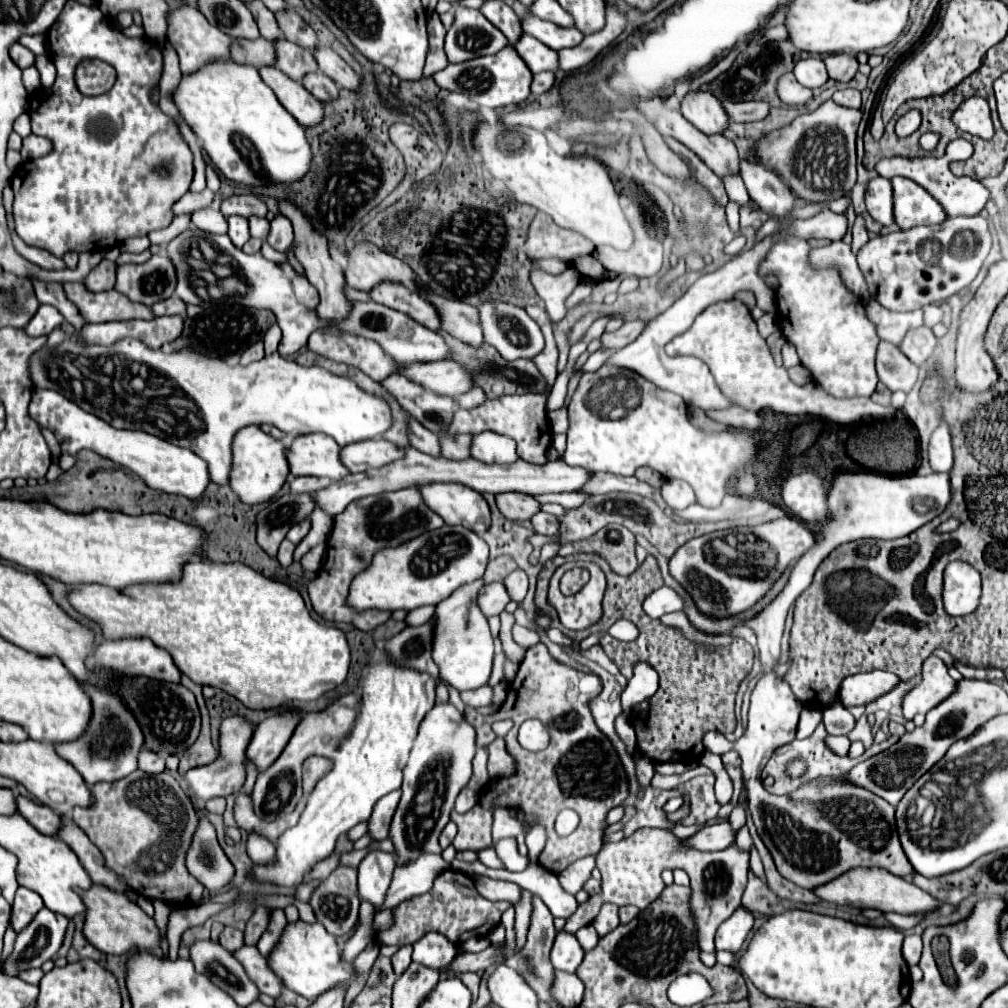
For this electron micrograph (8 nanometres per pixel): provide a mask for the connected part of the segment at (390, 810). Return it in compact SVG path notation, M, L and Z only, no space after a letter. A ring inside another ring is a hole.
M394 790L390 794L386 794L382 800L378 800L378 804L374 806L374 812L370 816L370 824L368 824L368 832L376 838L376 840L384 840L384 836L388 836L388 828L392 822L392 816L396 812L398 800L400 800L402 790Z

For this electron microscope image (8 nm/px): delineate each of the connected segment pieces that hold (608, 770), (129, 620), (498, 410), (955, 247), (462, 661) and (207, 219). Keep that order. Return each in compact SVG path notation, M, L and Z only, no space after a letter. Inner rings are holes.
M540 642L526 650L516 682L508 686L508 696L496 714L482 716L474 708L464 710L466 722L476 730L478 746L492 742L492 722L504 718L514 720L514 728L506 736L506 750L516 760L516 772L496 782L496 786L500 786L502 782L504 788L498 788L502 792L494 800L494 782L490 782L486 788L482 788L478 806L462 816L452 814L452 820L458 824L458 834L452 842L456 850L480 852L492 846L494 808L516 808L538 818L548 836L546 846L540 854L540 864L554 874L562 872L578 858L596 854L602 848L606 812L624 802L628 794L628 784L616 750L612 748L610 740L596 728L588 708L588 702L598 696L600 690L602 682L596 674L582 674L570 666L552 660L548 648ZM528 718L538 718L550 734L550 744L540 752L524 750L516 740L520 724ZM564 808L572 808L580 816L578 828L570 836L558 836L554 830L554 820Z
M194 560L188 562L186 568L182 568L182 580L174 582L174 584L138 584L134 588L122 588L122 590L114 590L114 588L106 588L106 586L98 586L98 584L84 584L84 586L76 586L72 590L68 590L68 602L70 606L80 612L82 616L86 616L88 620L96 622L102 630L102 636L106 640L118 640L118 638L150 638L156 646L168 650L176 662L176 666L182 670L182 674L186 674L190 680L194 680L196 684L208 684L214 688L220 688L224 692L228 692L230 696L238 698L244 706L248 708L278 708L284 710L288 708L290 700L316 700L320 698L324 692L334 690L338 684L342 684L346 680L348 668L350 668L350 650L348 650L348 642L342 630L338 628L330 628L324 624L318 624L316 620L312 620L310 612L306 610L306 604L302 600L302 596L276 580L264 578L262 574L254 572L252 568L244 566L242 562L228 562L228 564L220 564L220 562L204 562L204 560Z
M540 392L540 394L522 394L522 396L500 396L494 400L488 400L476 408L470 410L458 410L454 412L454 420L448 428L450 434L476 434L476 432L484 432L484 430L492 430L504 436L510 436L516 440L518 446L518 456L526 462L534 462L534 464L546 464L546 450L548 450L548 434L552 438L550 432L550 424L548 424L548 416L546 416L546 400L548 400L550 392Z
M978 214L968 218L962 216L948 218L938 226L916 226L910 230L896 230L886 236L876 236L860 248L856 258L858 258L858 268L862 268L862 274L866 276L870 296L888 310L910 312L926 304L942 302L952 294L960 292L962 288L970 286L970 282L978 276L982 262L990 252L990 246L992 246L992 234L988 228L988 220L982 214Z
M482 580L458 588L452 596L436 606L434 620L434 662L440 668L440 678L456 690L474 690L488 682L494 658L494 640L488 620L476 606L476 594L484 586Z
M210 208L196 210L192 214L192 224L208 234L226 234L228 230L226 218L220 214L220 210L210 210Z

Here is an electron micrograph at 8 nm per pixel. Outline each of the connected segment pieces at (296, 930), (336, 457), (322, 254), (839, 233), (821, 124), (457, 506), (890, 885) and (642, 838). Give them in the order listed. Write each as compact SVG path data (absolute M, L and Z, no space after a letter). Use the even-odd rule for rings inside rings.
M300 918L296 922L288 922L288 928L282 932L282 940L278 940L278 948L268 956L268 964L274 968L274 974L282 980L284 988L294 990L308 1000L316 1000L322 992L336 984L346 984L354 976L354 966L340 962L340 946L336 944L336 938L326 932L320 922L310 924Z
M296 436L286 448L286 456L292 476L328 476L338 482L348 474L340 462L340 448L330 436Z
M278 200L278 210L280 214L284 214L292 226L294 226L294 256L296 260L304 266L304 274L310 280L312 286L318 288L320 292L320 304L318 304L318 316L320 318L328 318L328 320L342 320L346 316L346 312L350 312L350 300L344 296L344 272L342 268L330 258L328 254L328 244L326 240L322 240L322 236L318 236L318 232L314 232L314 228L310 228L310 220L306 220L306 216L302 216L302 212L298 212L294 208L294 204L290 204L290 200Z
M822 208L816 216L806 220L794 220L790 224L788 236L810 240L810 238L828 238L832 242L842 240L848 230L848 222L842 214L832 212L830 208Z
M828 100L820 104L814 112L806 112L798 116L790 126L776 130L762 138L757 143L754 154L747 157L750 162L762 162L764 166L774 168L786 184L804 200L808 202L830 202L836 200L852 190L856 184L856 130L860 124L862 112L850 110L846 106L836 104L834 100Z
M424 484L416 486L422 492L428 508L432 508L446 524L462 524L476 534L490 526L490 510L482 494L462 484Z
M852 868L850 872L844 872L842 876L830 880L830 884L822 884L822 888L812 890L820 900L832 902L832 904L846 904L854 908L876 908L880 912L900 912L900 914L916 914L916 912L932 912L936 906L940 906L938 900L934 900L928 892L920 890L912 882L902 880L900 876L894 876L886 872L884 868Z
M640 828L632 836L616 842L606 844L598 852L596 868L602 872L602 894L590 896L588 902L580 904L578 910L566 920L564 932L576 932L578 928L590 924L600 910L600 904L612 902L616 906L636 906L640 910L648 908L654 902L665 884L660 878L664 868L682 868L690 876L690 914L694 916L696 932L698 932L698 946L704 952L714 950L714 934L716 928L730 918L730 914L742 904L742 892L746 888L746 874L748 874L748 854L742 852L738 846L730 846L720 852L698 852L684 848L680 840L662 828Z

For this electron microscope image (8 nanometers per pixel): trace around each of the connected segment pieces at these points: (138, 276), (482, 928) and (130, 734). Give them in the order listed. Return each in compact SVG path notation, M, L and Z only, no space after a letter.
M152 256L144 264L118 266L116 286L132 302L152 306L174 294L176 268L168 256Z
M446 870L434 880L434 886L430 892L426 892L422 896L414 896L402 904L398 904L392 910L392 916L394 916L392 926L388 930L380 930L380 934L376 934L376 940L380 940L380 944L388 944L388 946L406 946L406 944L414 944L416 940L420 940L426 932L440 932L454 944L462 944L472 934L484 934L492 926L496 926L506 908L510 908L510 904L490 902L490 900L482 898L476 892L474 882L468 876L464 876L462 872Z
M80 684L84 692L92 700L92 718L86 728L86 732L70 744L56 744L56 752L74 764L78 772L82 772L82 778L86 784L96 782L114 782L138 768L138 752L142 750L142 728L138 728L138 720L126 712L126 704L118 700L118 694L114 694L110 688L86 688L86 684Z

